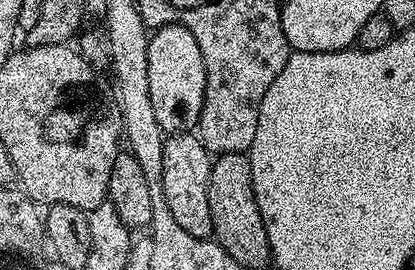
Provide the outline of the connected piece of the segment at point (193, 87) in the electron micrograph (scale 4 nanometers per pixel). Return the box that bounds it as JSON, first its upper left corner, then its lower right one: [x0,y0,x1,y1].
[148,24,206,134]

